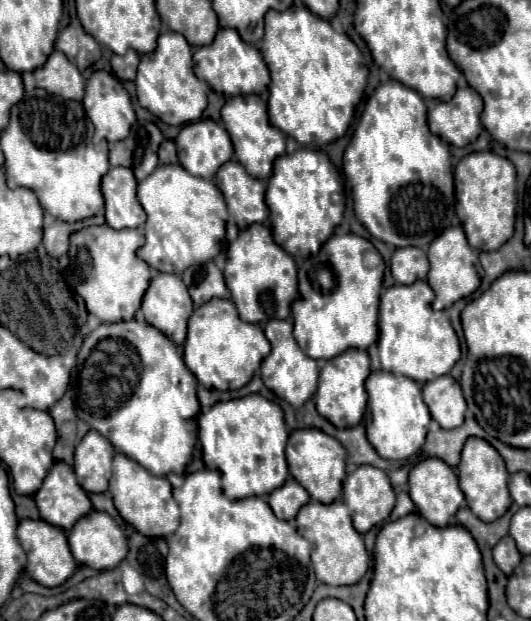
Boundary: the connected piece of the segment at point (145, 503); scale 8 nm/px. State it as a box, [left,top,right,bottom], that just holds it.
[110,453,180,537]

